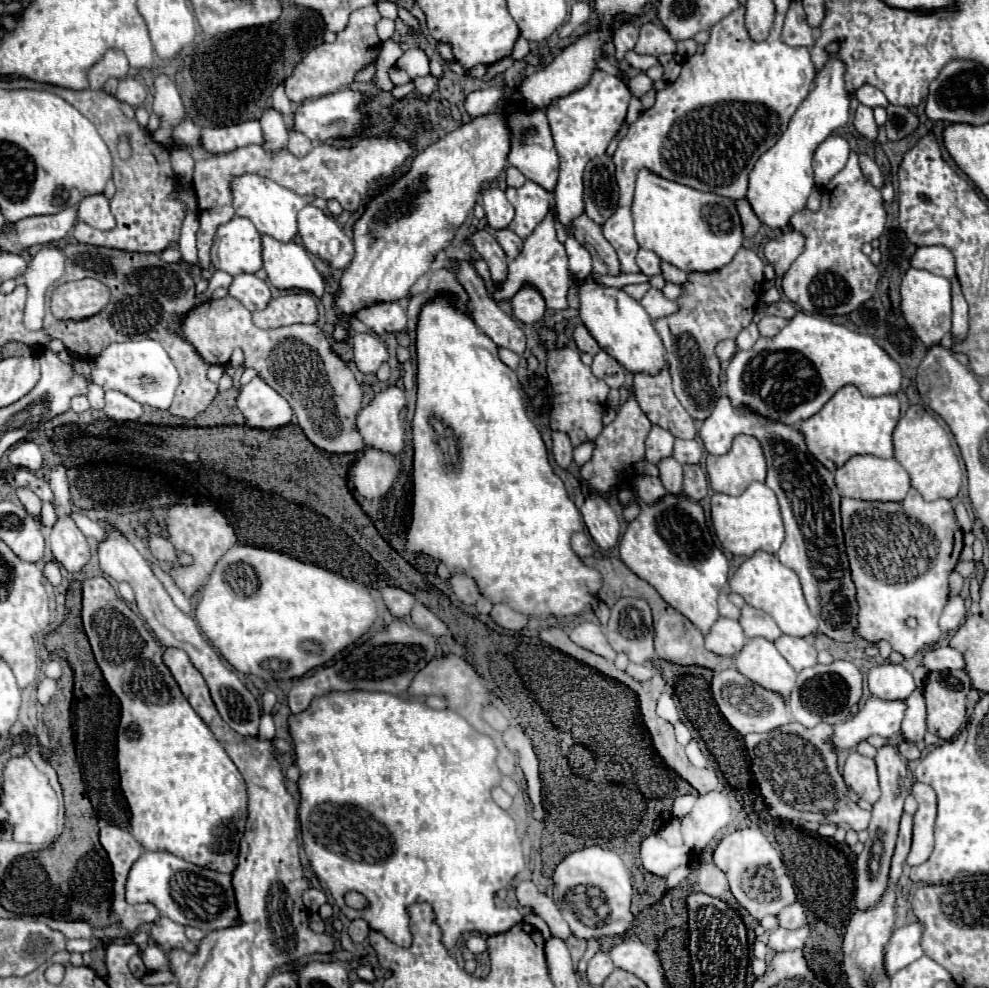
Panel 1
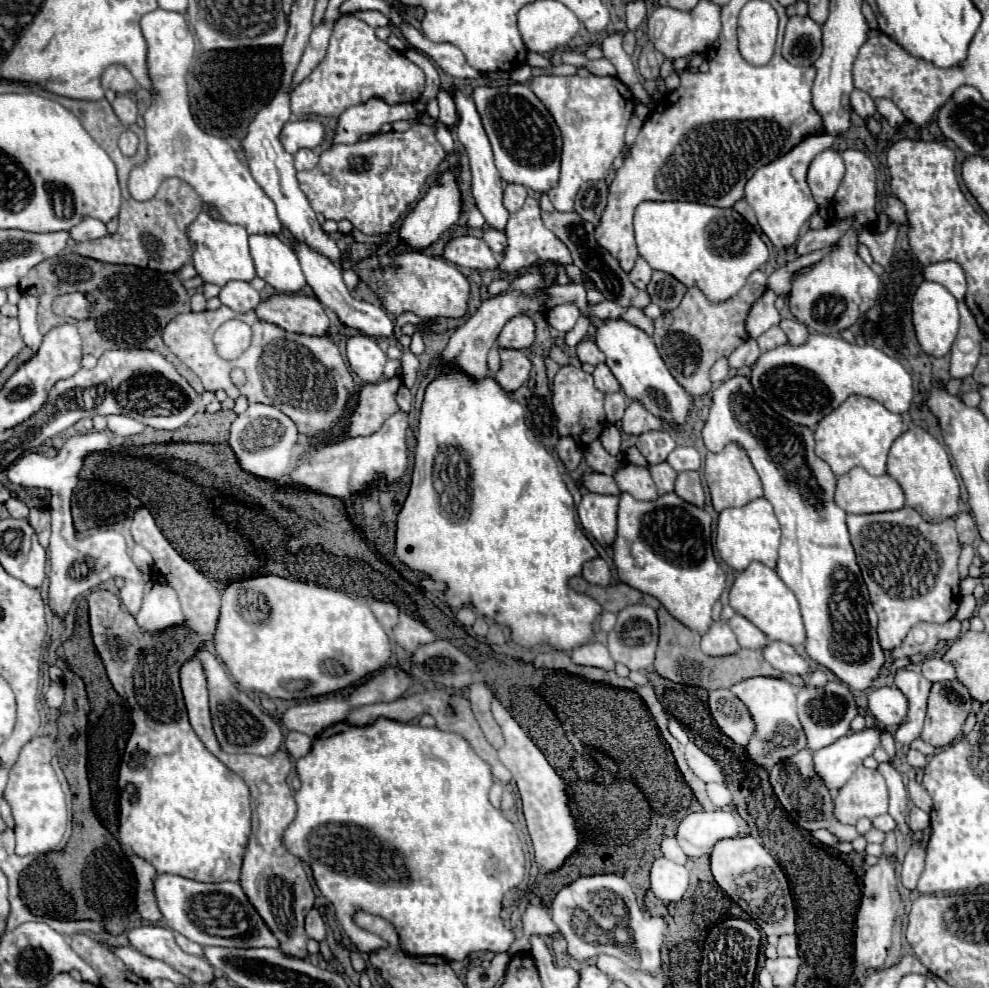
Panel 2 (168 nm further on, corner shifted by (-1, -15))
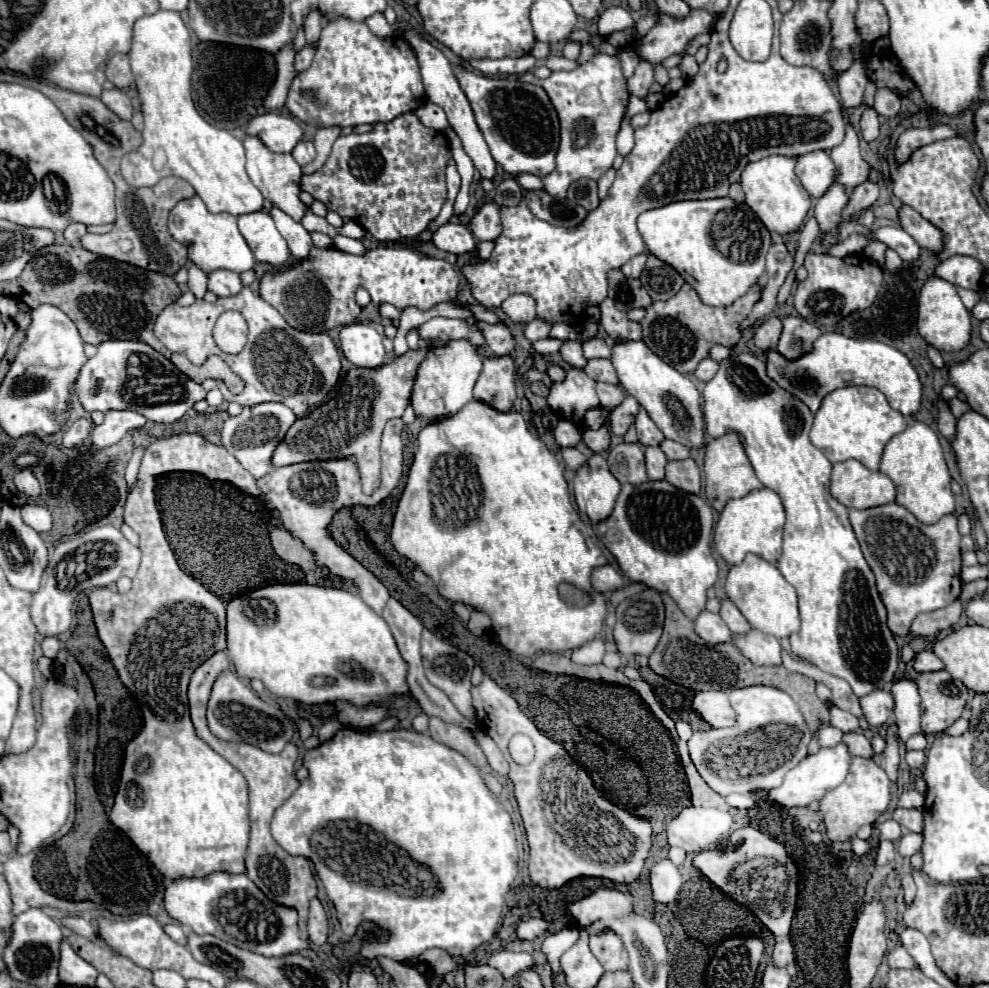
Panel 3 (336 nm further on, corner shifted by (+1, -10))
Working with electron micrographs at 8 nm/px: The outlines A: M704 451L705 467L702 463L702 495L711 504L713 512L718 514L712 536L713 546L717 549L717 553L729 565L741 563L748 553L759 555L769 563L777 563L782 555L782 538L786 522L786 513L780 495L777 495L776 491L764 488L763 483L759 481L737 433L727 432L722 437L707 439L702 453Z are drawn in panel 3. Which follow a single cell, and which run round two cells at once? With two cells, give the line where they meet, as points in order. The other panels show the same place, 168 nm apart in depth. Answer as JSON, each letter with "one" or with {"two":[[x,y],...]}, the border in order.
{"A":{"two":[[763,488],[756,488],[742,496],[731,498],[717,513]]}}

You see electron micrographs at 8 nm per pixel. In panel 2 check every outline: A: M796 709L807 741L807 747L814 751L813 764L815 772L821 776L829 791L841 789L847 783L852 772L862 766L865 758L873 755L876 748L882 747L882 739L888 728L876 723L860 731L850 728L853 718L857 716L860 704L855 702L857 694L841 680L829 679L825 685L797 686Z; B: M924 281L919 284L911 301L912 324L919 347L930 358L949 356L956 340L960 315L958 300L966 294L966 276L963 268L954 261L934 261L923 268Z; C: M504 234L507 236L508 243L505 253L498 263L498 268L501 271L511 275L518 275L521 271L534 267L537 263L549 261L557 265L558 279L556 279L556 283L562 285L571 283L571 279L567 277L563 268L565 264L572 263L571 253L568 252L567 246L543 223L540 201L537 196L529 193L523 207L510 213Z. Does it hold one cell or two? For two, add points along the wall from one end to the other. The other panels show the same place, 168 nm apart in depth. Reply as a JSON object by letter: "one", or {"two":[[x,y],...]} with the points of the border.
{"A":{"two":[[851,731],[832,742],[814,751]]},"B":{"two":[[924,280],[937,281],[957,300]]},"C":"one"}

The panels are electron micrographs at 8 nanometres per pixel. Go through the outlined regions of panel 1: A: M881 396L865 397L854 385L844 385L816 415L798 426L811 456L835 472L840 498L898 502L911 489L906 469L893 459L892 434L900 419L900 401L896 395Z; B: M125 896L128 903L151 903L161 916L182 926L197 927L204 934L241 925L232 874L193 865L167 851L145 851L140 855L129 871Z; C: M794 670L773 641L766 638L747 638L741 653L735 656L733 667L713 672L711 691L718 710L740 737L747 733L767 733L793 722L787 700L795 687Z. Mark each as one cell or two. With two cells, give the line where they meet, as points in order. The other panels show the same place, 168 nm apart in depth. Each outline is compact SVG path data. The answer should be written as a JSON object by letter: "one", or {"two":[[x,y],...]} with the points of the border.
{"A":{"two":[[892,458],[880,458],[867,453],[853,454],[834,471]]},"B":"one","C":{"two":[[733,667],[747,678],[764,688],[780,694],[786,700]]}}

